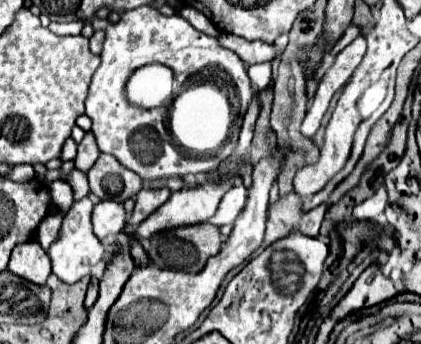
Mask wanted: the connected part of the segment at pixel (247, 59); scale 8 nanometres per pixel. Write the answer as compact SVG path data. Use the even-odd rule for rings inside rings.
M221 33L219 43L231 49L233 53L237 53L241 61L247 65L265 63L265 61L273 61L275 57L279 57L279 49L275 45L267 45L259 40L248 41L237 35L229 35L229 33Z

